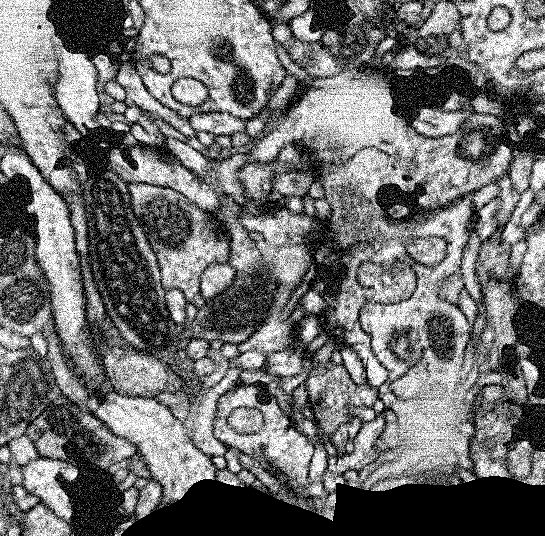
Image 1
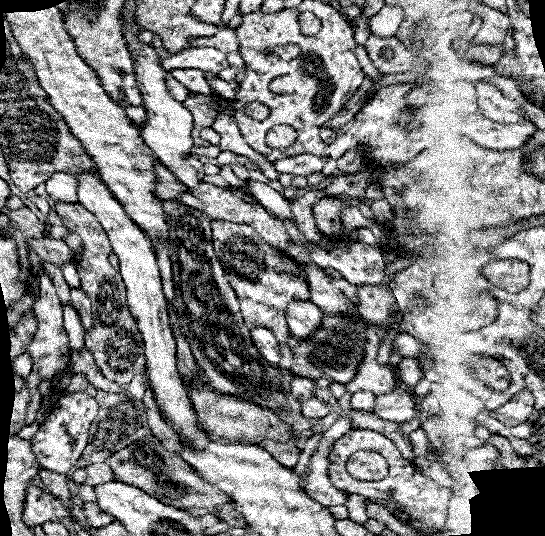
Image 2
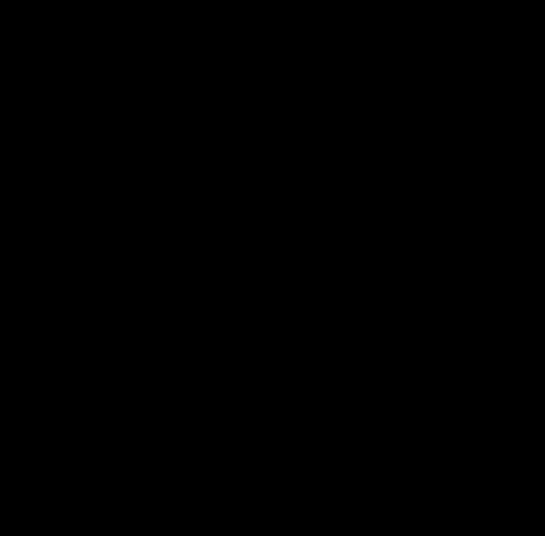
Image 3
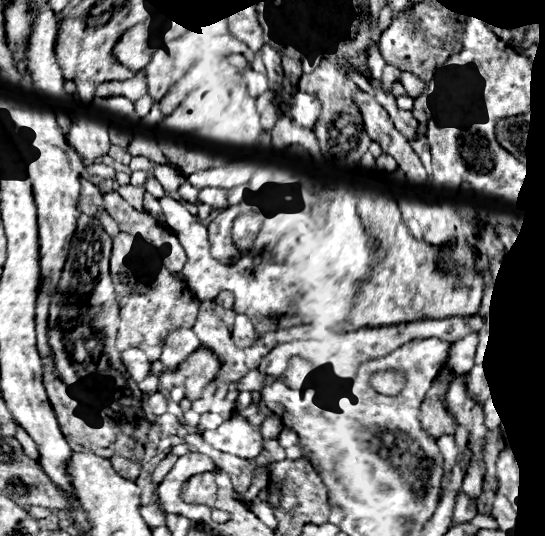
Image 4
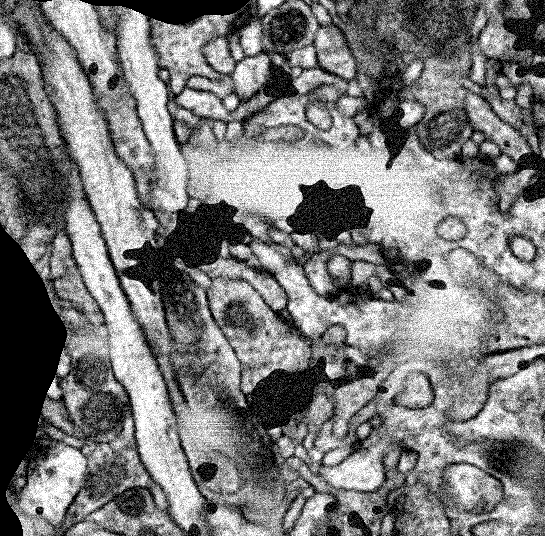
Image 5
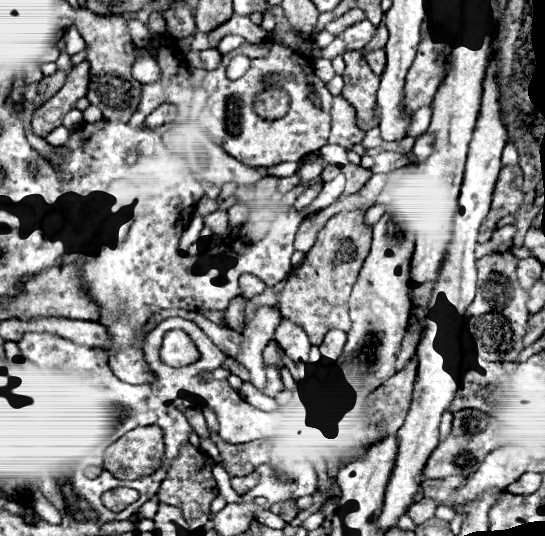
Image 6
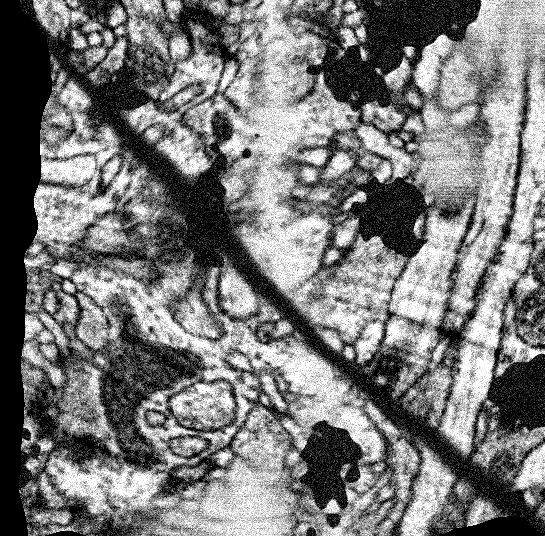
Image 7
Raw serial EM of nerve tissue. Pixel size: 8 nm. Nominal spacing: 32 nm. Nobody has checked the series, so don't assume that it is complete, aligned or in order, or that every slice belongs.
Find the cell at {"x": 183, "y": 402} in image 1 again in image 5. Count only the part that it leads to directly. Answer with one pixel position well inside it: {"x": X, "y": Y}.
{"x": 255, "y": 516}

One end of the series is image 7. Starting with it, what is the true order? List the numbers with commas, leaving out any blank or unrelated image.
7, 6, 5, 4, 2, 1

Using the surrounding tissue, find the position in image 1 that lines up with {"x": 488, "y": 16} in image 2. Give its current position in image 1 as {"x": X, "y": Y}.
{"x": 436, "y": 6}

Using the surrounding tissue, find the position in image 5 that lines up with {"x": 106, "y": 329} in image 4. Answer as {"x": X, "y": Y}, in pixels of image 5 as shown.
{"x": 229, "y": 373}

